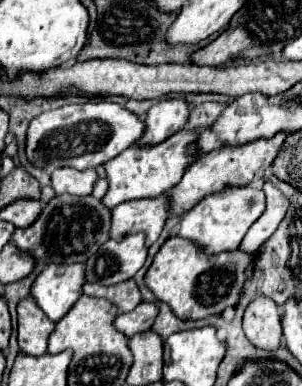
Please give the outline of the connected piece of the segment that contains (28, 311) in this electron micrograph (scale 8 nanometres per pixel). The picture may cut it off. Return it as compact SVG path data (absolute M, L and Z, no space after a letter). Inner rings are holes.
M27 296L17 306L19 316L19 350L29 356L41 356L47 352L47 338L55 328L55 322L51 322L39 306L35 306L35 300Z

